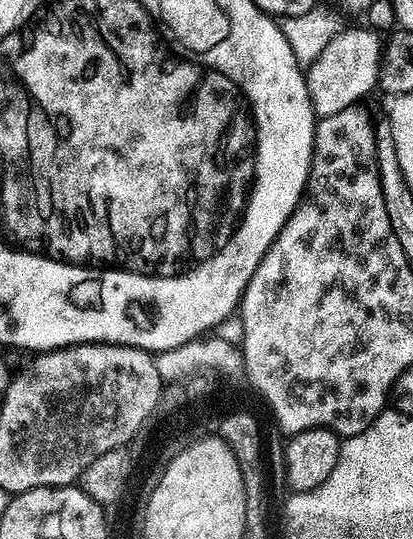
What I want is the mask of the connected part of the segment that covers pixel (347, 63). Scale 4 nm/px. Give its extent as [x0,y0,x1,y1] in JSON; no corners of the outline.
[306,27,382,117]

